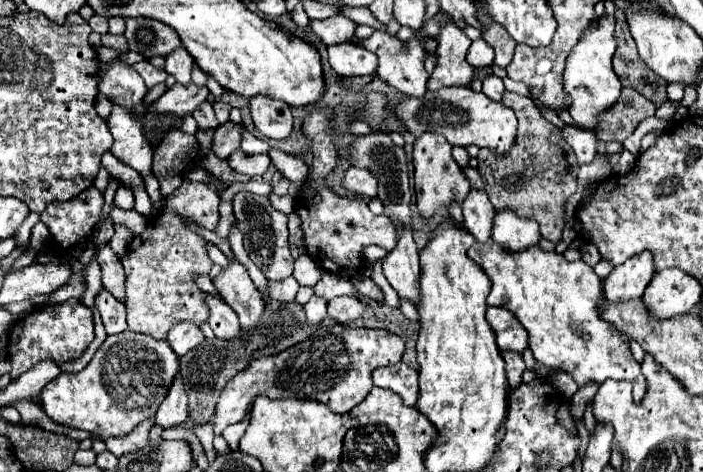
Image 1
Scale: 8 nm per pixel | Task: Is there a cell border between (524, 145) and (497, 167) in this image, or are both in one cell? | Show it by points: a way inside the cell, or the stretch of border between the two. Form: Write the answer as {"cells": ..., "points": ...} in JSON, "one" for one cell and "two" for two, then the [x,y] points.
{"cells":"one","points":[[513,159]]}

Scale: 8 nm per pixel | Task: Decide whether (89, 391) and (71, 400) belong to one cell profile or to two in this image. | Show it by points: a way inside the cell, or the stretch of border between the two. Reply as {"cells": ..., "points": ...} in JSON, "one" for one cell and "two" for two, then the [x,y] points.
{"cells":"one","points":[[80,398]]}

